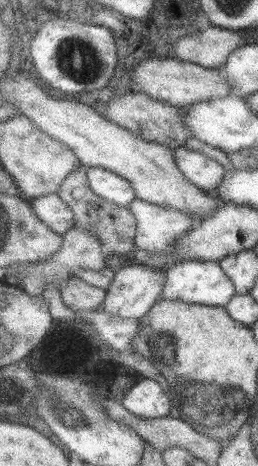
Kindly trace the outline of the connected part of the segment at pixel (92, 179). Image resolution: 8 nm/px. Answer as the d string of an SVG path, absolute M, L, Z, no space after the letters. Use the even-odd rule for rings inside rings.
M87 167L86 174L90 190L104 200L128 208L136 198L130 183L114 172L100 167Z

